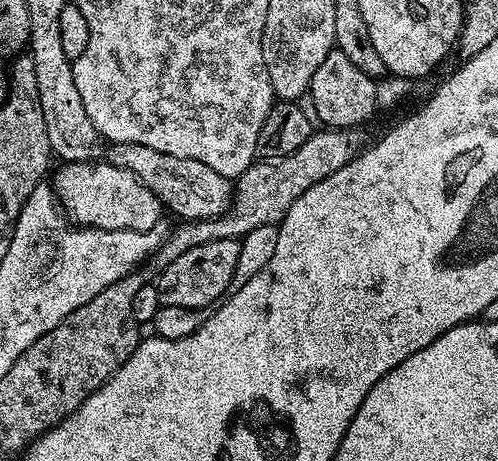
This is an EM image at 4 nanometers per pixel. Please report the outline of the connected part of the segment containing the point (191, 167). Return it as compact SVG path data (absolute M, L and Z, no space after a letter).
M114 144L108 152L109 163L131 172L139 182L148 186L152 194L161 202L167 213L175 212L187 220L210 220L222 216L230 208L232 180L218 174L211 167L193 158L173 157L160 153L149 146Z

